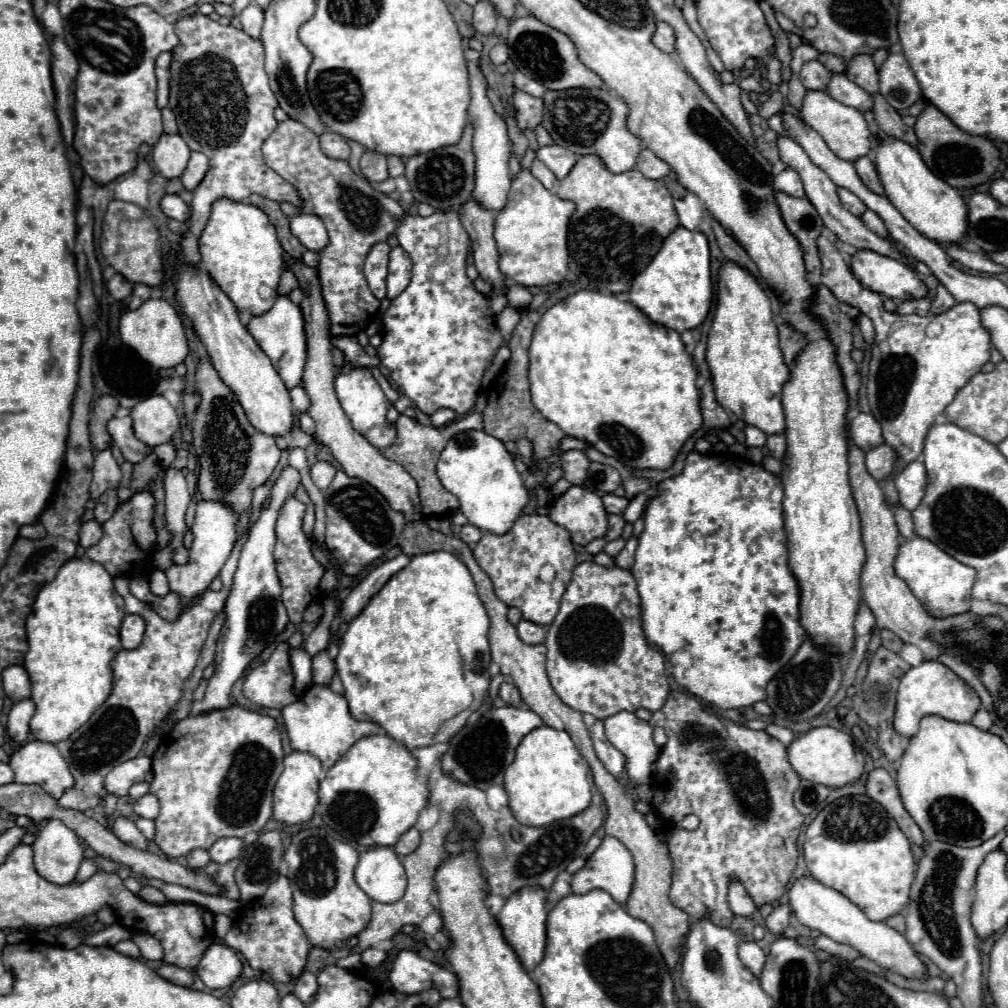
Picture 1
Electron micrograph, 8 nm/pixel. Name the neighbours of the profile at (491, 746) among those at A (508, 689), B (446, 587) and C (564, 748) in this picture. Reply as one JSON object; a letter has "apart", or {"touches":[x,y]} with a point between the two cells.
{"A":{"touches":[511,705]},"B":{"touches":[460,728]},"C":{"touches":[516,748]}}

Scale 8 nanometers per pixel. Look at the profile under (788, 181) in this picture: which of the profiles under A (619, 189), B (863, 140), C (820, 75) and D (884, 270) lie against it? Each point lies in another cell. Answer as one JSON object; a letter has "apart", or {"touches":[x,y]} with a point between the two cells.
{"A":"apart","B":"apart","C":"apart","D":"apart"}

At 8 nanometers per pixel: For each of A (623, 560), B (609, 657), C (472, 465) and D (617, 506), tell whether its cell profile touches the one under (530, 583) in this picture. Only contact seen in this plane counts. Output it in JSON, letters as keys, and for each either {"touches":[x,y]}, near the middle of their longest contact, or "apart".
{"A":"apart","B":{"touches":[562,595]},"C":{"touches":[507,531]},"D":"apart"}

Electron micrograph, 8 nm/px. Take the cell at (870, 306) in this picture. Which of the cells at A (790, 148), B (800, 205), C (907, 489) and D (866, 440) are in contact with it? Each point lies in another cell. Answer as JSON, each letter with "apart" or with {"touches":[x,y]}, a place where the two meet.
{"A":{"touches":[831,235]},"B":{"touches":[818,255]},"C":{"touches":[906,463]},"D":{"touches":[879,424]}}

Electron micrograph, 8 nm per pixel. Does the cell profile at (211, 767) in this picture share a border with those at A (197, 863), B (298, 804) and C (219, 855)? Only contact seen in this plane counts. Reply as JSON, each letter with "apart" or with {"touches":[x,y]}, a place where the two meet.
{"A":{"touches":[194,849]},"B":{"touches":[274,785]},"C":{"touches":[223,837]}}

